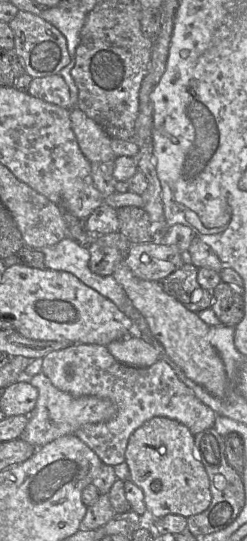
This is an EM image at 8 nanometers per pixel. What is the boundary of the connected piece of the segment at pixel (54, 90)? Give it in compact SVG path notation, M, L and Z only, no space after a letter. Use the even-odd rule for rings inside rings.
M60 74L33 78L28 93L68 110L75 108L72 107L68 85Z

